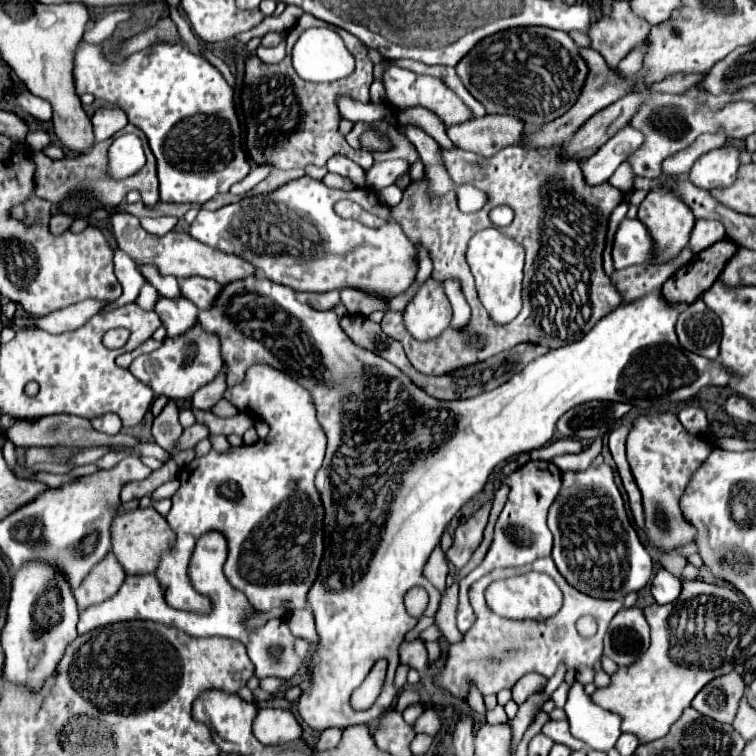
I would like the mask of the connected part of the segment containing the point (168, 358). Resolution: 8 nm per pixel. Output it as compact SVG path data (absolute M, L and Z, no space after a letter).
M196 322L196 326L192 326L192 330L188 330L188 334L180 334L176 338L166 336L166 340L162 342L162 346L158 350L138 356L130 364L128 370L140 382L148 384L156 396L164 394L174 400L184 400L184 398L190 398L200 386L214 380L214 376L220 372L222 364L224 362L222 362L222 354L220 354L220 338L216 338L216 334L204 330L200 326L200 322Z

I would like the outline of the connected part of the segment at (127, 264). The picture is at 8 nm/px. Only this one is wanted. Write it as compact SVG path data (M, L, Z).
M116 250L114 252L114 274L120 280L120 284L124 288L124 294L116 302L112 302L104 307L101 313L124 306L128 302L134 302L136 296L138 296L138 292L140 292L140 288L142 288L142 284L146 282L144 276L138 272L136 264L122 250Z

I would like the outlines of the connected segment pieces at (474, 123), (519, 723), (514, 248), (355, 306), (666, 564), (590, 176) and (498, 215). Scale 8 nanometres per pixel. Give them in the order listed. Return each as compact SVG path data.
M484 116L450 126L446 132L458 148L490 158L490 154L500 152L504 146L520 142L524 122L514 116Z
M532 694L532 698L528 698L520 708L518 708L518 714L516 714L516 718L514 720L510 720L510 724L512 724L512 730L514 730L514 744L518 744L520 742L520 738L522 738L522 734L526 732L526 728L532 724L532 720L534 720L534 716L542 710L542 704L546 702L546 700L550 700L550 696L548 694Z
M496 228L480 230L468 243L466 261L475 278L479 299L486 306L492 322L504 326L512 322L522 308L522 266L524 266L524 248L512 238L506 238Z
M354 288L340 290L340 298L342 298L342 304L348 308L348 314L358 314L358 316L366 316L374 310L384 310L388 306L384 300L366 296L364 292L358 292Z
M676 552L674 554L660 554L660 564L668 572L672 572L676 578L680 578L680 572L682 572L682 566L684 566L684 558L678 556Z
M630 126L622 128L596 154L592 154L588 160L582 162L584 182L588 182L590 186L608 182L608 178L626 160L626 156L632 154L642 142L644 142L644 136L638 130L634 130Z
M496 206L492 212L490 212L490 220L494 222L494 226L508 226L514 218L514 212L510 206Z

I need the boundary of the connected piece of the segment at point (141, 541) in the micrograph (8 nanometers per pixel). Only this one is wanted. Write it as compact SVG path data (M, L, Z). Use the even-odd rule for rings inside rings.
M152 506L150 508L136 508L134 512L124 514L122 510L114 518L112 524L112 552L116 554L118 562L124 566L126 574L154 574L156 566L160 564L160 554L172 550L176 544L176 534L168 526L166 518L160 516Z

